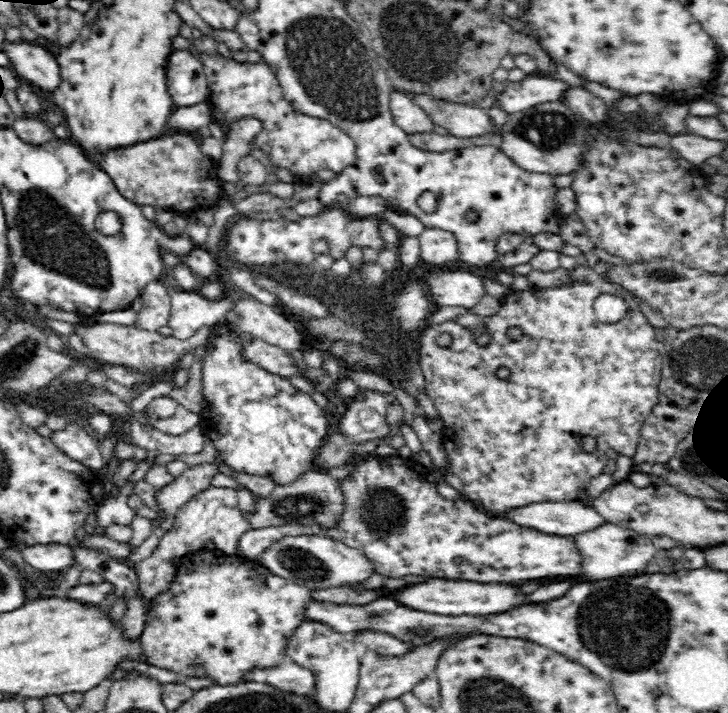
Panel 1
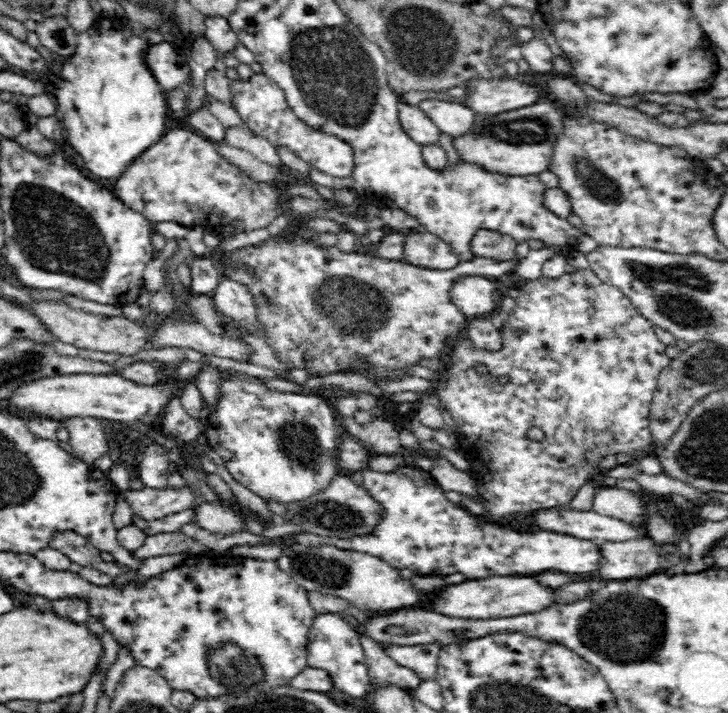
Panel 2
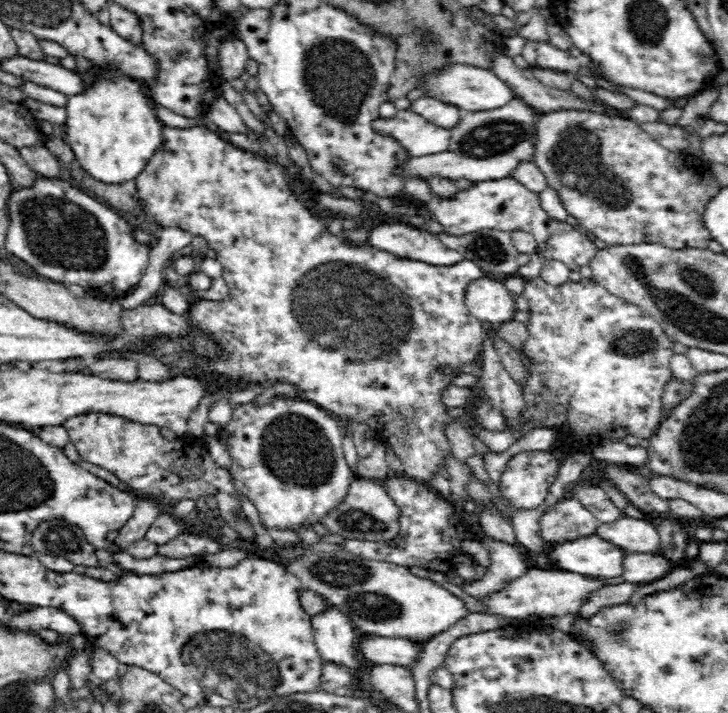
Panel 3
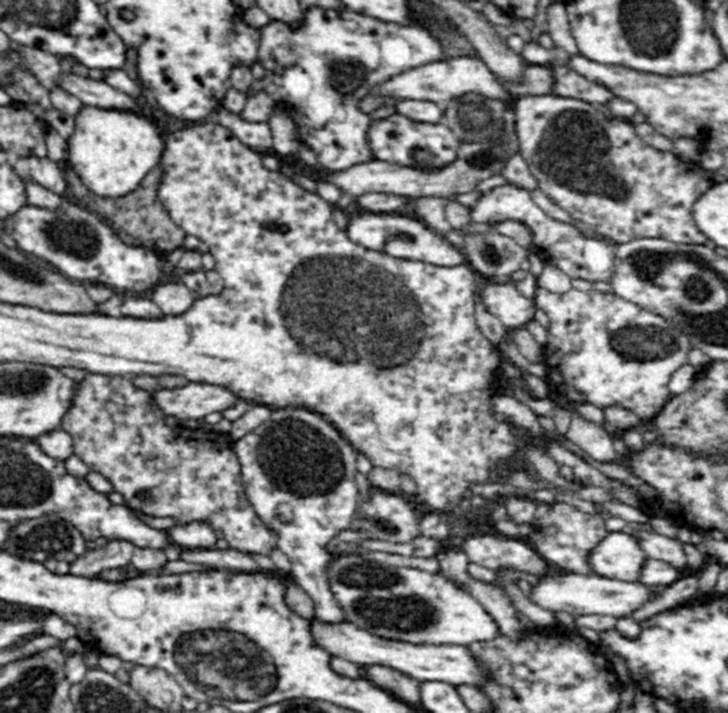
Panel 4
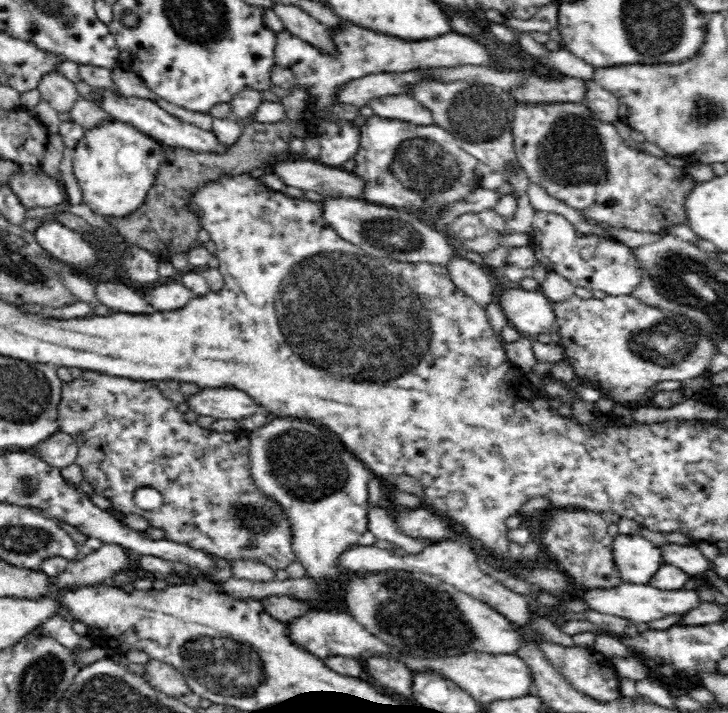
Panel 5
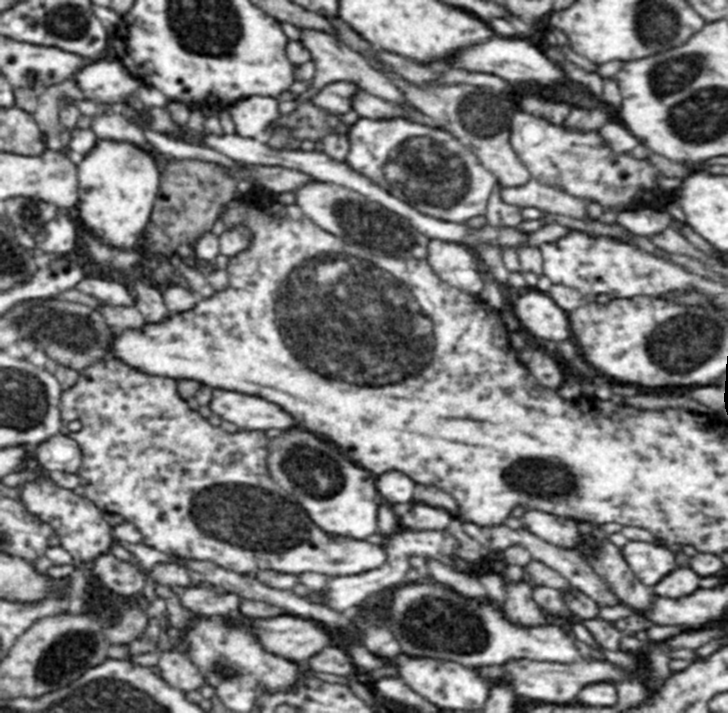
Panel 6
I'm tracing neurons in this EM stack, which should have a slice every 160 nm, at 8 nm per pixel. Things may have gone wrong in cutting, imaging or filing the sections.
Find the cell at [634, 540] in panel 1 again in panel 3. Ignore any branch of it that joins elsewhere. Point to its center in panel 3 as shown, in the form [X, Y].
[639, 568]

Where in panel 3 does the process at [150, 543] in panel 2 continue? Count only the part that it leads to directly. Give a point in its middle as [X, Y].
[187, 545]

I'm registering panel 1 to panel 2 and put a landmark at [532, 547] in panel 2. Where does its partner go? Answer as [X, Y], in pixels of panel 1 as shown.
[532, 547]

